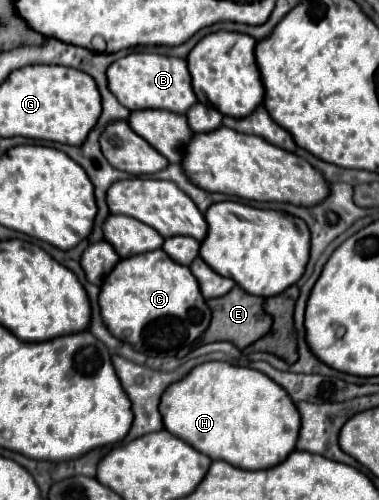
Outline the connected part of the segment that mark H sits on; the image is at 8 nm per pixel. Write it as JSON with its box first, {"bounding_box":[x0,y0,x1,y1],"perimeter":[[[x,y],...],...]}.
{"bounding_box":[160,362,300,470],"perimeter":[[[204,362],[192,368],[188,376],[170,384],[160,398],[160,414],[164,428],[186,440],[198,452],[210,456],[212,460],[224,460],[236,468],[244,470],[264,470],[280,464],[296,448],[296,438],[300,430],[300,414],[282,388],[258,370],[244,366],[232,366],[228,362]]]}

